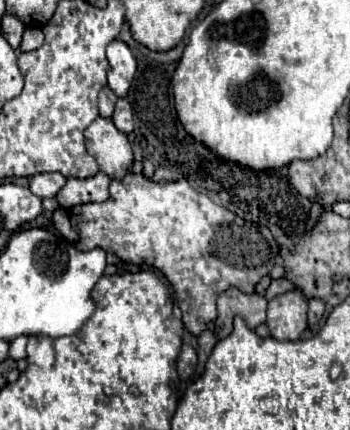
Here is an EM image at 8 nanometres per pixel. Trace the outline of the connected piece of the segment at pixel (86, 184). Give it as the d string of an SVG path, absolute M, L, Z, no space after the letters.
M98 172L96 176L88 180L68 178L66 186L58 192L56 200L66 210L78 204L86 204L86 202L104 202L110 198L108 186L110 186L110 178L104 172Z

